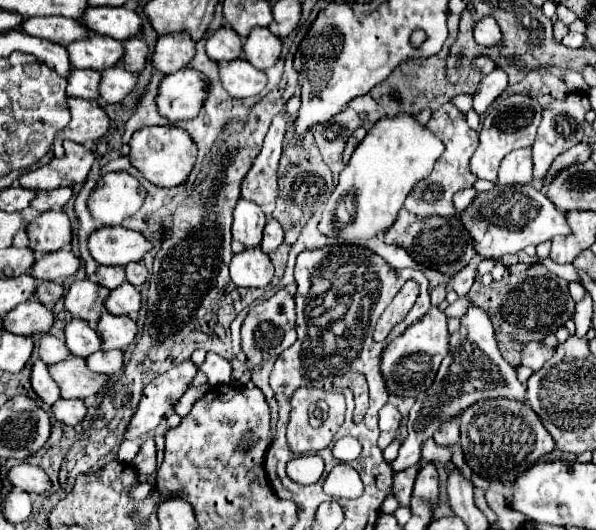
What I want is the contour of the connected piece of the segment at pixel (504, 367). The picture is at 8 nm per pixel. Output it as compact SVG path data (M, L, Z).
M468 307L462 317L460 329L450 335L450 353L444 357L432 385L416 399L408 417L408 437L400 447L398 457L390 463L392 473L398 473L420 461L424 441L432 439L434 431L438 431L444 423L456 419L462 411L476 405L484 399L510 399L510 401L526 401L526 387L518 381L516 369L502 357L498 349L498 341L494 335L494 327L486 313L478 307Z

